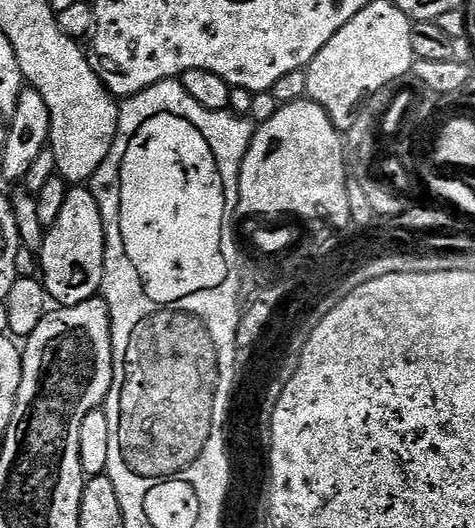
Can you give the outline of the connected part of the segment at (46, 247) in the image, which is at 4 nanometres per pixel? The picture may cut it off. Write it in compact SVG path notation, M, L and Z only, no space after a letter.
M85 185L70 186L63 210L46 230L39 248L39 278L54 304L70 307L94 298L105 276L105 226L99 201Z

